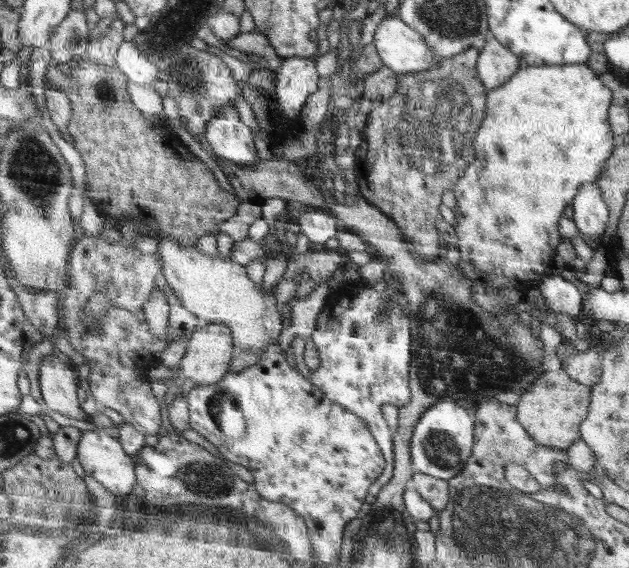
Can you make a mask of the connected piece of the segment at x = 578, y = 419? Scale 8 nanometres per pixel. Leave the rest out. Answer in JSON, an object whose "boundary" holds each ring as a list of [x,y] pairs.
{"boundary":[[[565,370],[543,372],[531,387],[527,388],[516,404],[518,421],[536,442],[547,448],[567,449],[581,439],[581,424],[590,411],[593,389],[571,378]]]}

